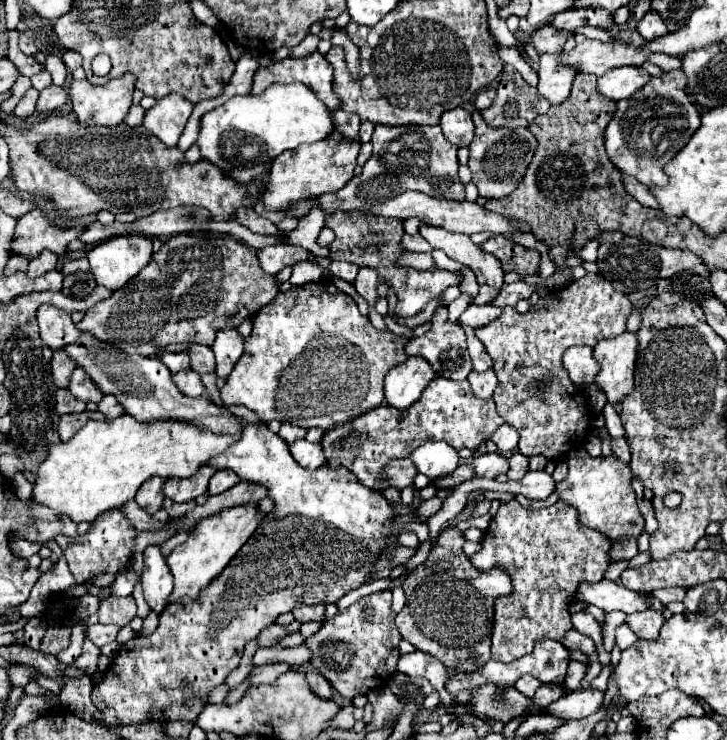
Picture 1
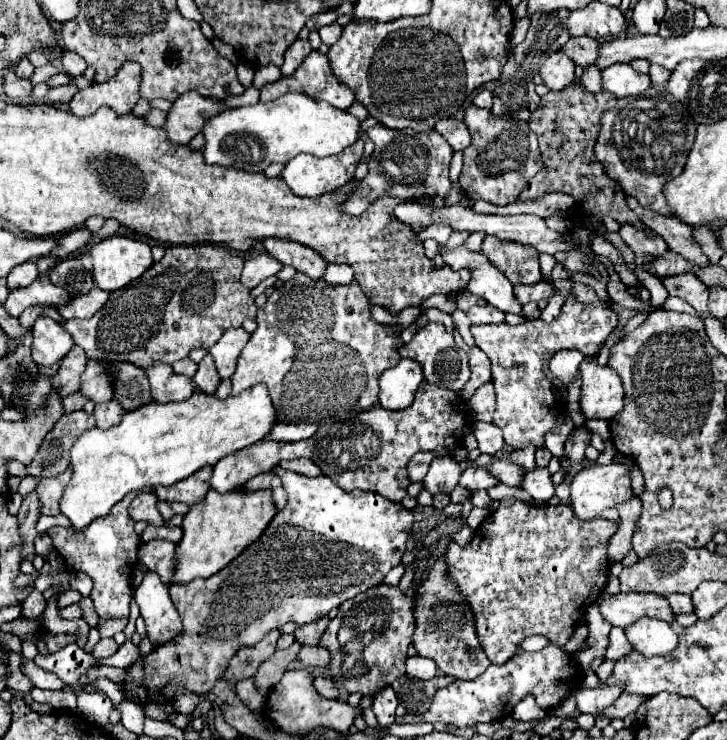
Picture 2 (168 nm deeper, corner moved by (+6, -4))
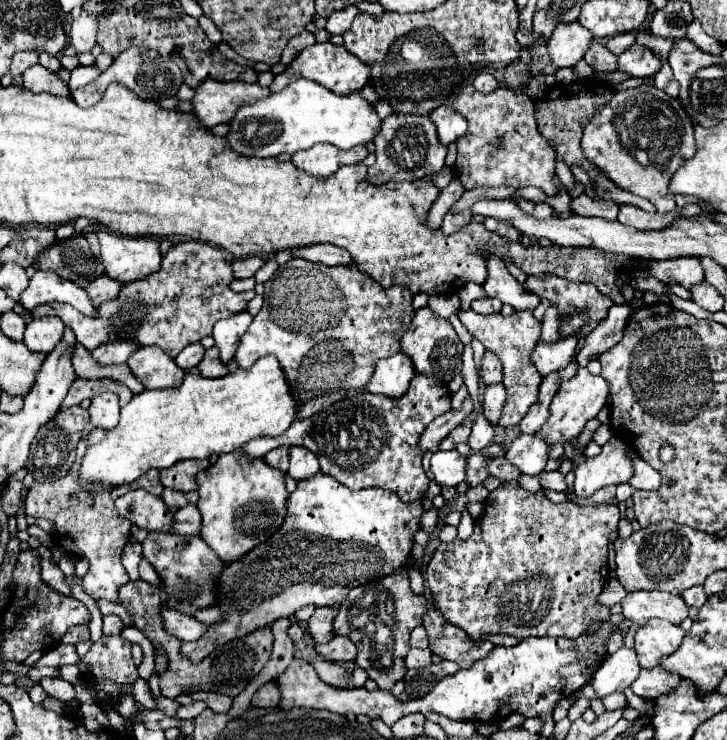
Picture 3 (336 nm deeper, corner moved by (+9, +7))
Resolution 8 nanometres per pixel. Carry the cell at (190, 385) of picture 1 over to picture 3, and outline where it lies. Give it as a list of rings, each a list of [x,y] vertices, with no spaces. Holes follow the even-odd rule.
[[[148,346],[138,348],[128,360],[128,366],[132,374],[144,384],[144,388],[152,390],[164,390],[164,388],[176,388],[182,384],[186,372],[174,364],[174,360],[160,348]]]

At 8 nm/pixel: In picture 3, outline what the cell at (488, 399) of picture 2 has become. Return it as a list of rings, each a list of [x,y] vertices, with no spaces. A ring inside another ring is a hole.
[[[490,384],[490,386],[486,386],[482,408],[484,408],[484,416],[486,416],[492,424],[496,424],[496,420],[500,418],[504,400],[506,400],[506,390],[504,390],[502,384]]]

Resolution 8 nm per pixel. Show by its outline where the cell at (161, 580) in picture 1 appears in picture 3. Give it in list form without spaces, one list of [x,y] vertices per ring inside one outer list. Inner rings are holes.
[[[162,604],[160,608],[160,618],[162,618],[164,630],[184,642],[198,640],[204,634],[204,628],[208,628],[206,624],[200,624],[196,618],[186,616],[174,608],[168,608],[166,604]]]

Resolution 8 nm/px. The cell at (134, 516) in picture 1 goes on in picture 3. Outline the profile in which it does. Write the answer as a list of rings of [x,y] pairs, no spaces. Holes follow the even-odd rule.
[[[188,504],[180,508],[174,514],[174,526],[170,530],[172,534],[198,534],[200,532],[200,512],[194,504]]]

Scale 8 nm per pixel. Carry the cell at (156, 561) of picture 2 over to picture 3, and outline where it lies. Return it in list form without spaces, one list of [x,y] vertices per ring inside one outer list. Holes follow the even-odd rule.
[[[150,532],[142,542],[144,558],[156,568],[160,578],[164,580],[164,602],[170,608],[176,608],[188,616],[192,616],[198,608],[212,606],[212,576],[224,568],[218,556],[208,548],[208,544],[200,536],[178,536],[178,534],[162,534]]]

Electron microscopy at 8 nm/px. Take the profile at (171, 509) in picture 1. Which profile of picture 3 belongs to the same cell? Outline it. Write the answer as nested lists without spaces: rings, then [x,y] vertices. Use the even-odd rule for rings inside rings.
[[[164,488],[162,492],[162,500],[168,508],[176,506],[176,508],[182,508],[186,504],[194,504],[196,502],[196,492],[178,492],[178,490],[170,490],[170,488]]]

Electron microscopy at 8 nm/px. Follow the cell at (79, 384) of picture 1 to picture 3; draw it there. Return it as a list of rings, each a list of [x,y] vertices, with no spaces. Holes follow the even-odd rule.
[[[114,340],[108,344],[102,344],[100,348],[92,350],[92,360],[102,364],[102,366],[110,366],[110,364],[126,364],[128,358],[136,352],[136,344],[132,342],[122,342],[122,340]]]

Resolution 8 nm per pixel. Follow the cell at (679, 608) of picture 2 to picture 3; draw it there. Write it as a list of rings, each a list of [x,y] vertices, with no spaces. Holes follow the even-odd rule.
[[[702,586],[686,588],[680,596],[684,598],[684,602],[686,602],[688,606],[696,606],[696,608],[700,608],[700,606],[708,600],[708,596],[706,596],[706,594],[704,594],[704,590],[702,590]]]

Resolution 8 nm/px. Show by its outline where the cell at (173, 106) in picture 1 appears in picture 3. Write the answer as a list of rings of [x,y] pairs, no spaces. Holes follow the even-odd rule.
[[[204,80],[190,100],[192,116],[198,124],[212,128],[220,122],[232,120],[236,108],[242,104],[252,104],[264,96],[270,96],[268,88],[258,84],[244,84],[244,82],[218,82],[218,80]]]

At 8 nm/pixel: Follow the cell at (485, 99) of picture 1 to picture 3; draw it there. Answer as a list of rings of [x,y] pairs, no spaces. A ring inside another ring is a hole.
[[[478,74],[472,84],[474,84],[474,88],[476,88],[478,92],[484,92],[484,94],[494,92],[494,90],[498,88],[498,82],[496,82],[496,78],[494,78],[492,74]]]

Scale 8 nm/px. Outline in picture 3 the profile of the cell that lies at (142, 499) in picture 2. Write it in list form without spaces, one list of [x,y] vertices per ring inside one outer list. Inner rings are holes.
[[[136,488],[116,500],[116,512],[148,532],[166,532],[172,524],[172,512],[160,496]]]

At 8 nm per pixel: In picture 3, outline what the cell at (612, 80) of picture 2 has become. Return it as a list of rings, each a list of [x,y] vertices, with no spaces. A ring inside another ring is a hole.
[[[634,44],[630,50],[618,56],[618,70],[630,78],[652,78],[660,68],[660,60],[644,46]]]

